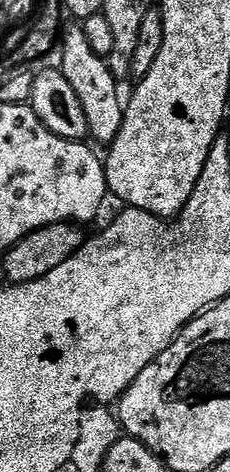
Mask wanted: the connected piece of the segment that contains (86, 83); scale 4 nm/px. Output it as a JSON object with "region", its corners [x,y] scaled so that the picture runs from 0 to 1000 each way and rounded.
{"region":[[[348,53],[317,55],[278,66],[274,78],[257,91],[257,117],[265,114],[265,133],[257,133],[257,146],[274,163],[291,169],[291,178],[309,178],[309,186],[326,186],[326,203],[343,203],[343,220],[361,220],[361,246],[378,246],[378,263],[387,265],[383,290],[400,294],[409,303],[457,301],[452,305],[483,305],[509,288],[517,288],[517,271],[535,271],[535,254],[543,252],[543,227],[548,218],[535,214],[535,199],[526,208],[526,191],[517,184],[517,167],[491,159],[483,144],[474,142],[470,129],[443,117],[413,110],[413,102],[396,102],[396,91],[378,85],[365,61]]]}

